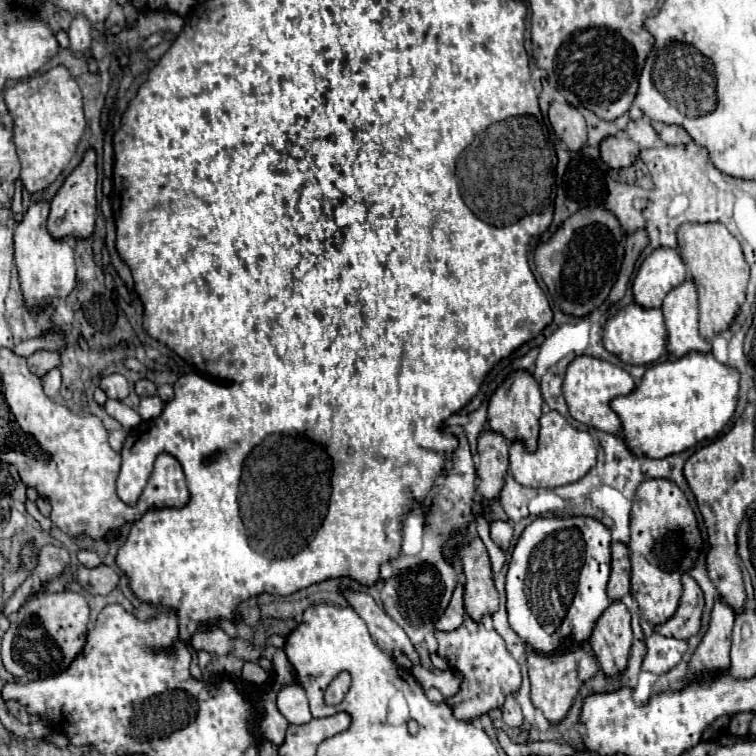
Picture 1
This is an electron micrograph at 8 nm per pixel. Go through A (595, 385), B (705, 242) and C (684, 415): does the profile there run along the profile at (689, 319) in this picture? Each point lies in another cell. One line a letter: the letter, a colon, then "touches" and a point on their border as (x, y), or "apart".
A: apart
B: touches (698, 310)
C: touches (690, 352)

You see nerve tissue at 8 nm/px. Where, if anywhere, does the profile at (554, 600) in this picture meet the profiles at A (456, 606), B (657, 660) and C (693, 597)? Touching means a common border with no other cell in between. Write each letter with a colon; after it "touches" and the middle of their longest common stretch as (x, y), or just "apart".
A: apart
B: apart
C: apart

